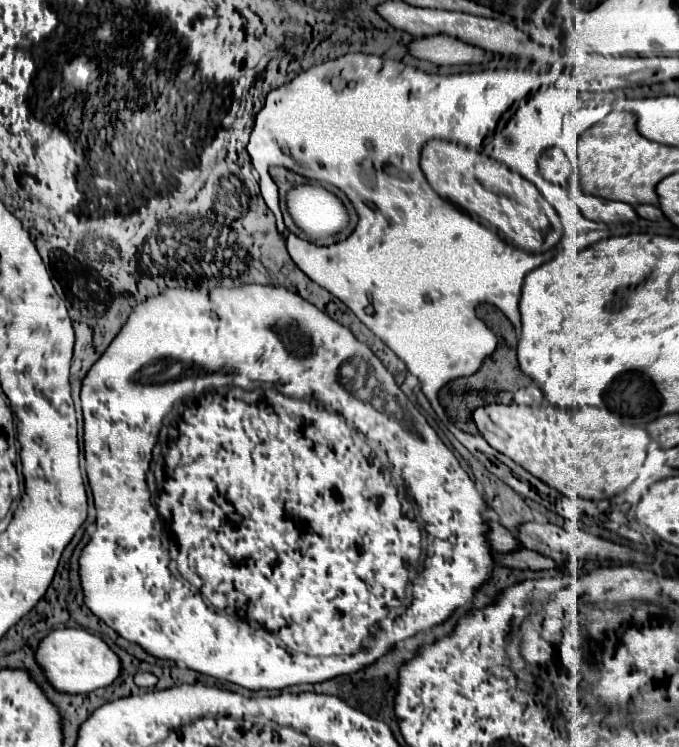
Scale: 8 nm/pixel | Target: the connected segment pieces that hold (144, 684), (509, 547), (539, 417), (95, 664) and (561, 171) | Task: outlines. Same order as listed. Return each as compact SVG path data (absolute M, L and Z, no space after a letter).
M138 672L138 674L134 676L134 682L136 682L140 688L152 688L152 686L156 686L158 678L156 678L154 674L150 674L150 672Z
M488 522L488 544L492 546L494 552L512 552L512 550L520 548L520 544L512 536L512 532L508 532L498 522Z
M490 404L474 412L474 422L484 436L484 440L504 456L512 458L532 476L540 478L544 484L560 490L568 498L604 500L624 492L638 476L638 468L646 460L646 448L650 436L644 428L634 424L622 424L610 410L596 408L576 408L574 410L574 434L570 434L570 410L560 410L556 406L518 406L518 404Z
M84 628L52 630L40 640L34 660L42 668L48 684L62 694L86 694L110 686L118 678L122 664L118 654L102 638L90 634Z
M552 146L552 148L544 150L544 154L540 154L540 174L548 182L564 186L568 182L570 172L572 172L572 164L566 158L564 150Z

